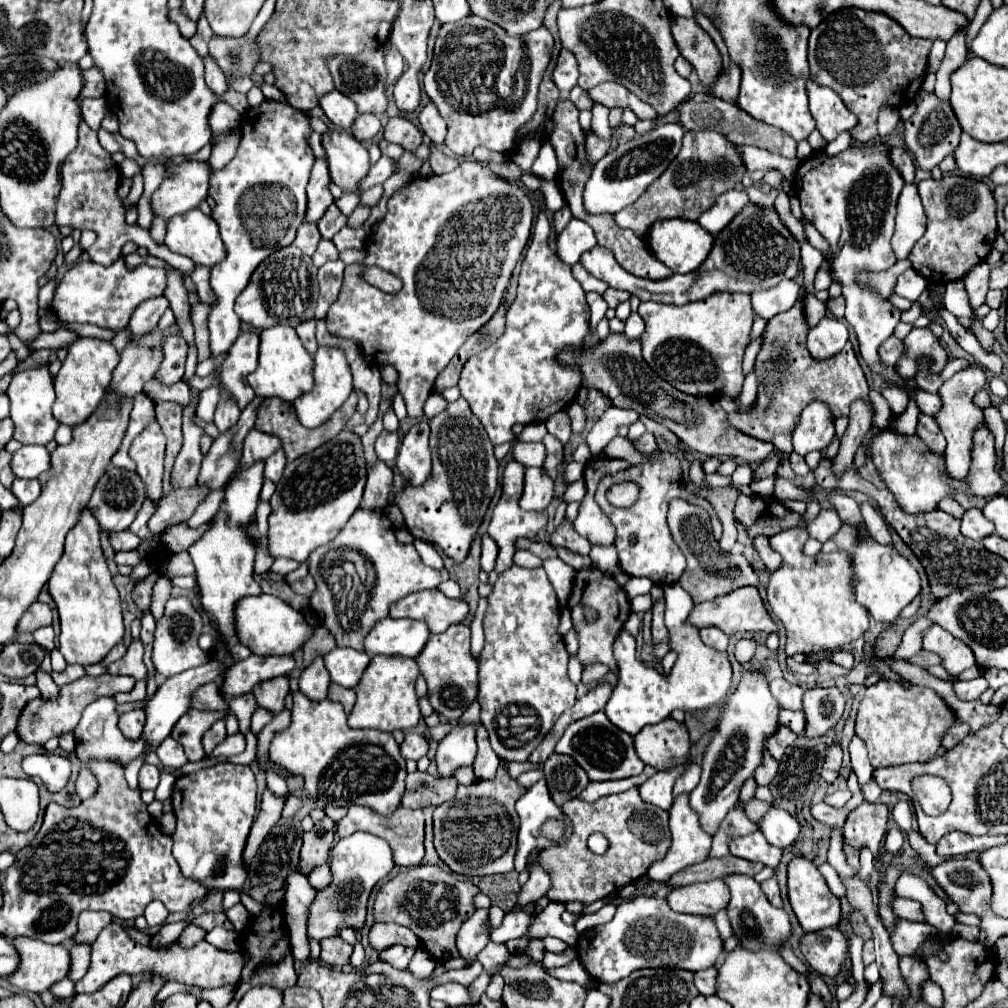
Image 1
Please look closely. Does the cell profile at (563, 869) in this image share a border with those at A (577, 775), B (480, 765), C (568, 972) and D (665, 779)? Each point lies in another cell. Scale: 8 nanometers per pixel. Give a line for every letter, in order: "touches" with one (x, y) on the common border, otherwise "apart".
A: touches (568, 800)
B: apart
C: apart
D: touches (648, 802)

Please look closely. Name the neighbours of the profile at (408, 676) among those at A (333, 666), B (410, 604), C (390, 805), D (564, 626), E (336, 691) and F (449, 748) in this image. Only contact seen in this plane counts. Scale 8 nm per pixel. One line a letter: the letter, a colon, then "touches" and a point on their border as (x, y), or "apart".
A: touches (364, 672)
B: apart
C: touches (366, 728)
D: apart
E: touches (354, 702)
F: apart

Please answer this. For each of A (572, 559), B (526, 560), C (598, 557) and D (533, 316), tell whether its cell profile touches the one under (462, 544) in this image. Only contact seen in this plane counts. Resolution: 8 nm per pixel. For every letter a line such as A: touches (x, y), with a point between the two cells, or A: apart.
A: apart
B: apart
C: apart
D: touches (479, 420)

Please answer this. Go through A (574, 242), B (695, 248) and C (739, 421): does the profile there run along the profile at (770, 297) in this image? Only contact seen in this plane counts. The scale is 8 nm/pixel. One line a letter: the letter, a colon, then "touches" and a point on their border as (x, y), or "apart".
A: apart
B: apart
C: touches (784, 311)

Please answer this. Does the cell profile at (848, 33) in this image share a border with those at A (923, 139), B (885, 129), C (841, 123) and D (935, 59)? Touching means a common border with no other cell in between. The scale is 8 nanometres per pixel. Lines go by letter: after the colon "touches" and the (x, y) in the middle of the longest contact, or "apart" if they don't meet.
A: touches (917, 95)
B: touches (877, 117)
C: touches (840, 99)
D: touches (927, 55)

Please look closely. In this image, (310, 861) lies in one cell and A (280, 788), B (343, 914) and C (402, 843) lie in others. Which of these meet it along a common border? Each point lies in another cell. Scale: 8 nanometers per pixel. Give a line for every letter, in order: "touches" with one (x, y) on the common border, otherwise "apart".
A: apart
B: touches (331, 849)
C: touches (335, 830)

